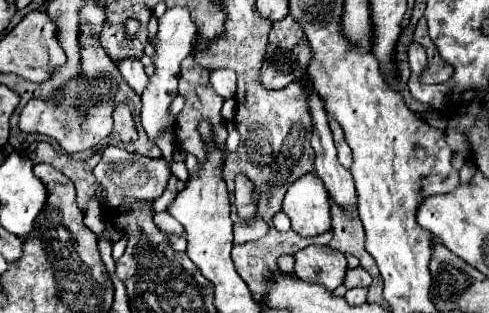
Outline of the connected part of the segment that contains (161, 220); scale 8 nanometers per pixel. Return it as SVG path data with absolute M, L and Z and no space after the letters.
M166 211L164 213L158 213L158 215L154 215L154 221L156 221L156 225L158 225L158 229L167 234L176 234L180 235L180 237L184 237L184 229L182 229L182 225L176 221L176 219L172 219Z

